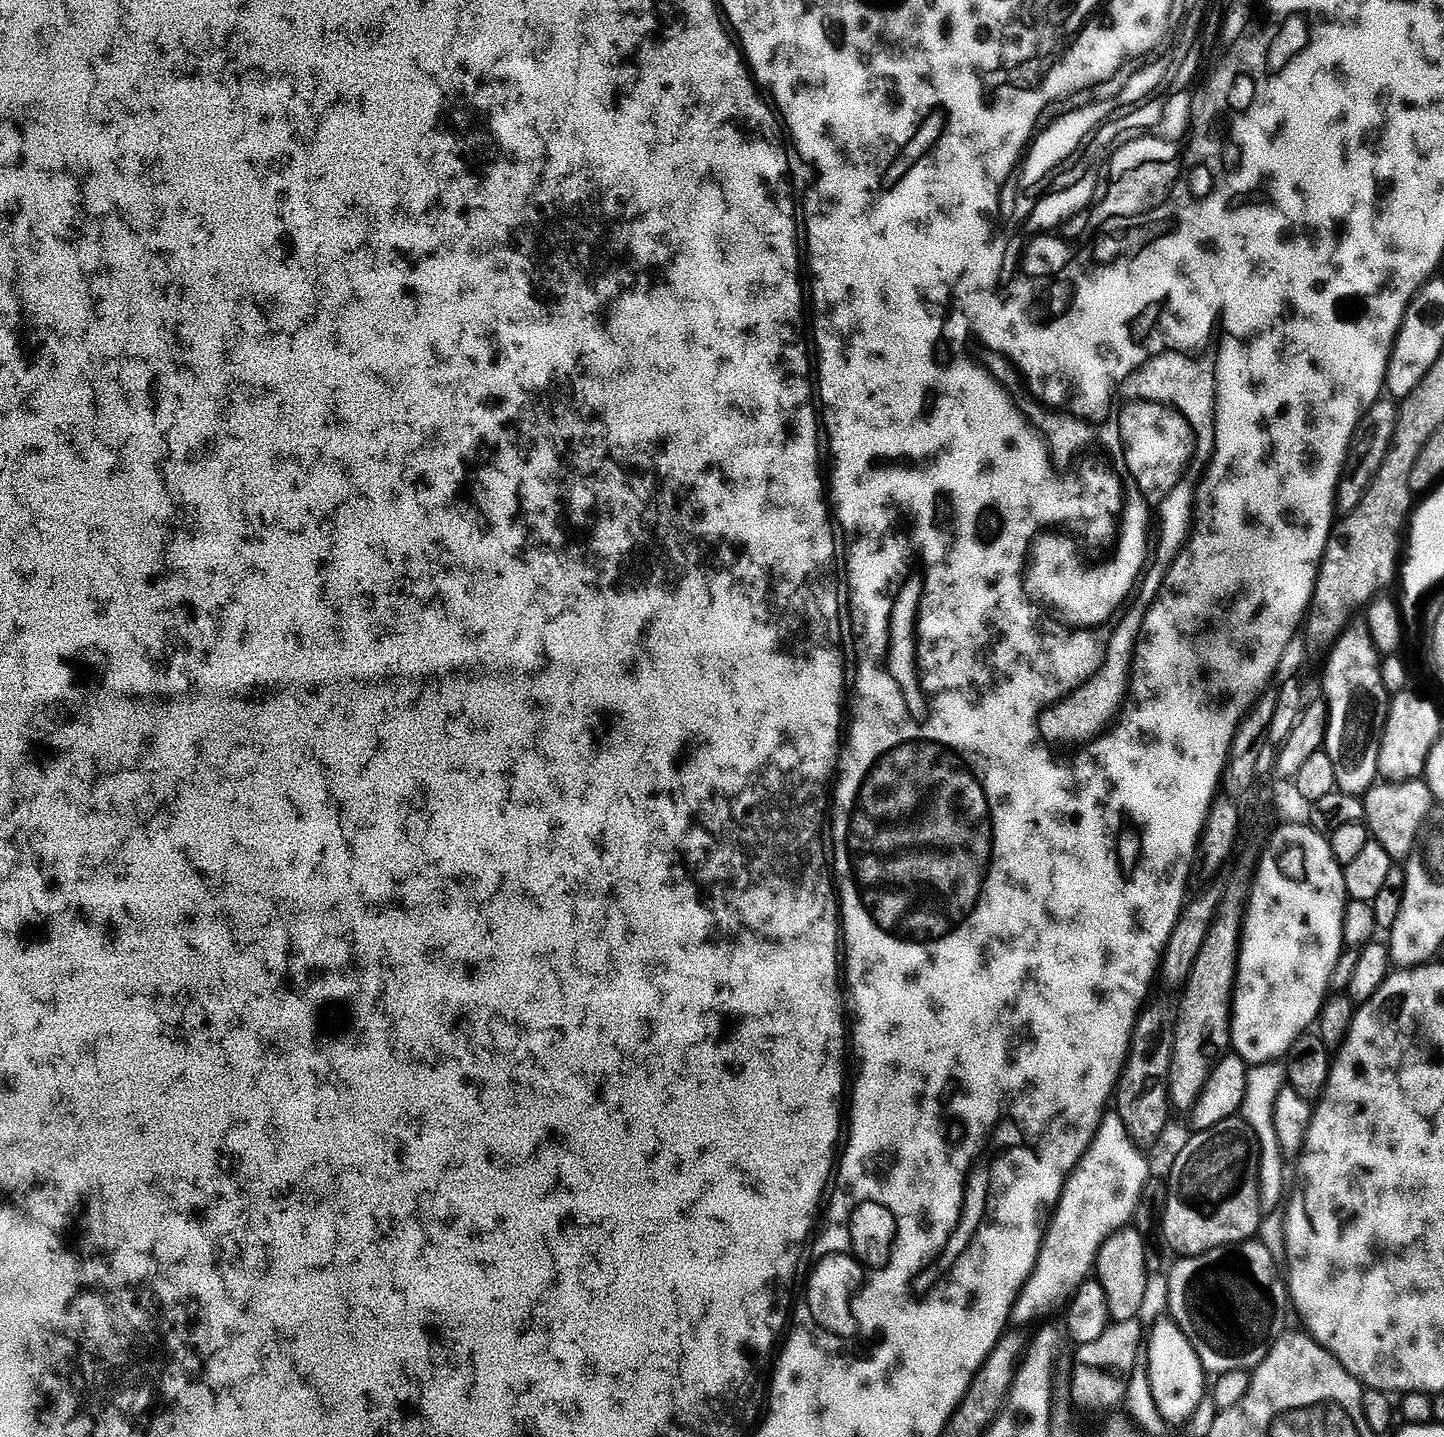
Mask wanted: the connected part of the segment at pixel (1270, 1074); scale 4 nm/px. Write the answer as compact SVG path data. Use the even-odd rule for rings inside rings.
M1283 1063L1254 1064L1248 1069L1246 1078L1246 1098L1242 1115L1254 1130L1256 1141L1260 1144L1260 1211L1281 1211L1284 1196L1284 1167L1286 1161L1278 1146L1278 1134L1274 1134L1274 1106L1278 1102L1278 1094L1286 1087L1286 1068Z

